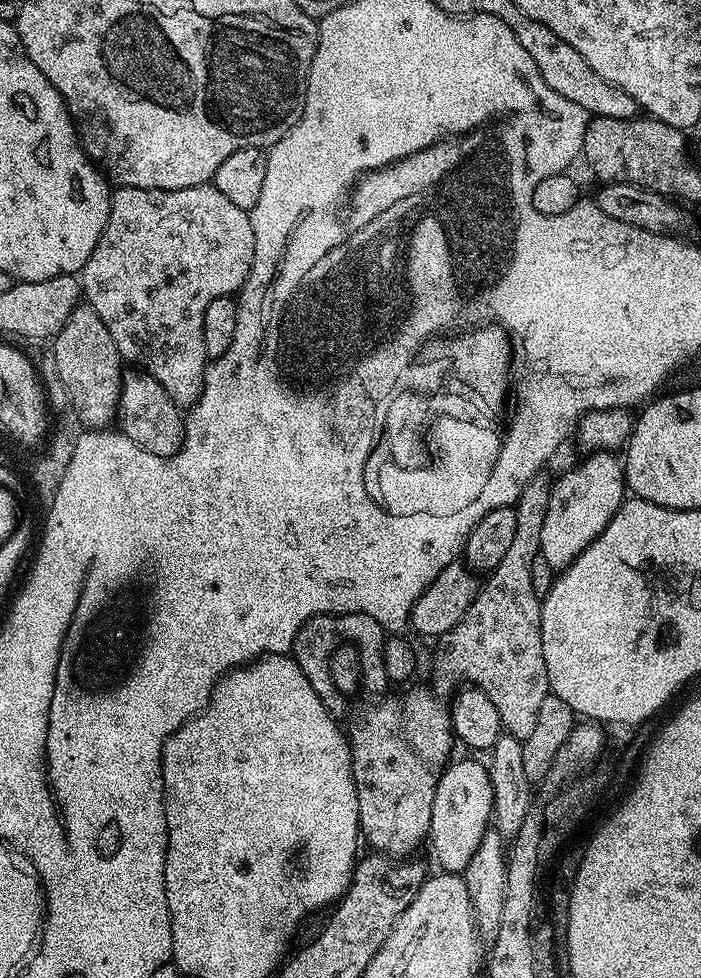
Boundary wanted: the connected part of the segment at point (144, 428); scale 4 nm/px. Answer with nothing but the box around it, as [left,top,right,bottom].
[118,370,185,456]

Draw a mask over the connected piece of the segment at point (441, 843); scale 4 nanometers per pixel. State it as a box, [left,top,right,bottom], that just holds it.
[430,760,493,873]

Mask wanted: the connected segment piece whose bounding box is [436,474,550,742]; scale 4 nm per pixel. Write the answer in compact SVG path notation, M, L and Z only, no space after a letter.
M547 475L535 476L522 490L522 494L515 502L516 525L514 539L510 550L502 557L502 562L487 573L488 580L479 585L472 605L462 614L458 626L450 629L445 636L439 637L436 648L436 668L440 677L436 680L436 688L440 692L451 693L457 687L456 680L464 680L469 685L478 687L485 692L498 706L501 725L509 735L518 738L521 742L530 738L534 730L534 722L538 720L538 709L550 694L548 675L546 674L546 658L542 654L542 626L540 625L541 597L534 594L534 578L530 578L530 570L534 566L534 558L540 555L542 542L542 522L546 522L548 509L548 494L550 480Z

